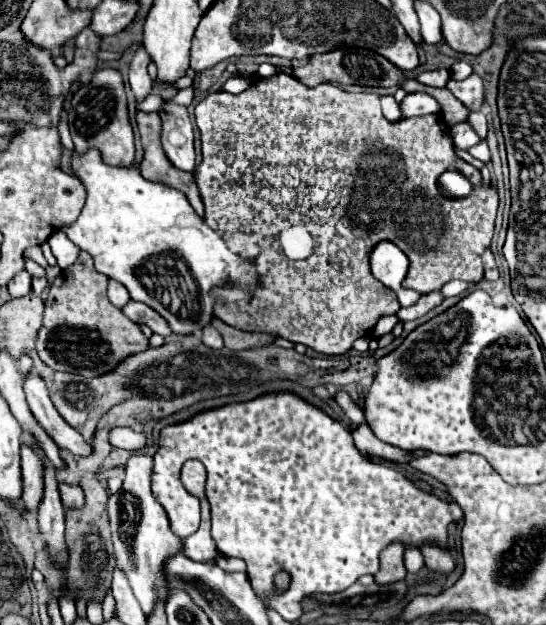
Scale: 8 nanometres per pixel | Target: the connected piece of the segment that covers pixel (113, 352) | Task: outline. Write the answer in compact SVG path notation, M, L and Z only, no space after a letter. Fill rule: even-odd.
M80 252L76 262L52 282L44 302L42 330L38 330L36 338L36 352L46 366L58 372L94 378L112 372L122 360L150 346L140 326L132 324L116 306L108 304L106 284L108 278L94 270L88 252Z

